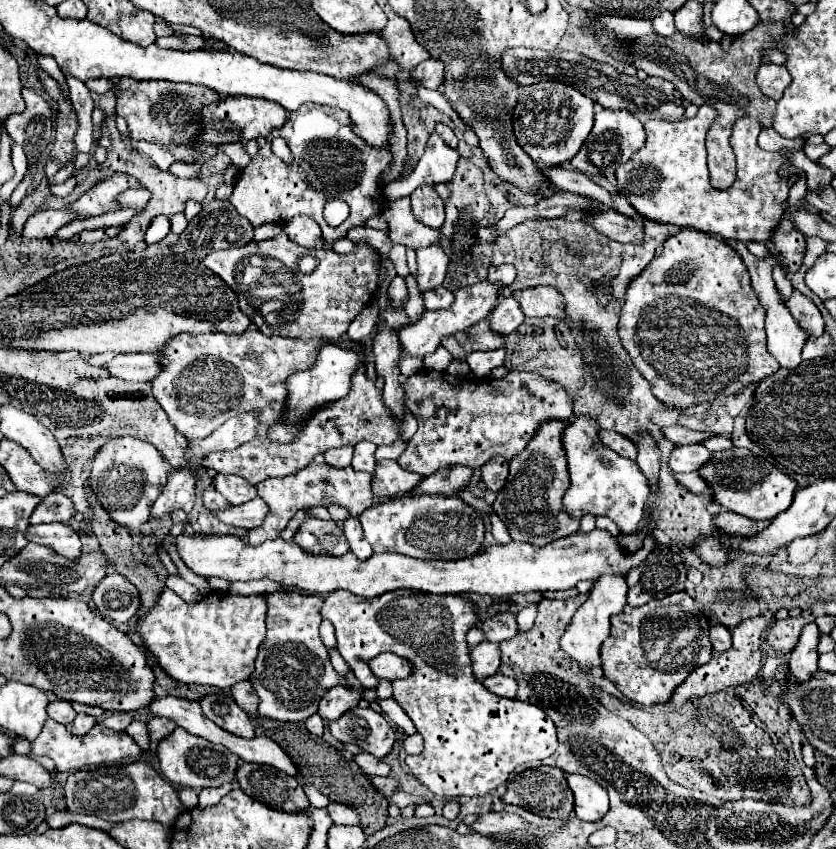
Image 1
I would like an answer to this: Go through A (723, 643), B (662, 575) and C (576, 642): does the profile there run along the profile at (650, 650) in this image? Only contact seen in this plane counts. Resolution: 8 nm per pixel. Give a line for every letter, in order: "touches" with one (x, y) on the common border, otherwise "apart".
A: touches (710, 641)
B: touches (659, 598)
C: touches (607, 638)

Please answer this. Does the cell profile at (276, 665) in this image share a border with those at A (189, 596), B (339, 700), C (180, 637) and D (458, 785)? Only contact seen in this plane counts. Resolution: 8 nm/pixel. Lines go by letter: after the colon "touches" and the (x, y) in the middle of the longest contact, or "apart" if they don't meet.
A: apart
B: touches (326, 692)
C: touches (264, 637)
D: touches (320, 609)

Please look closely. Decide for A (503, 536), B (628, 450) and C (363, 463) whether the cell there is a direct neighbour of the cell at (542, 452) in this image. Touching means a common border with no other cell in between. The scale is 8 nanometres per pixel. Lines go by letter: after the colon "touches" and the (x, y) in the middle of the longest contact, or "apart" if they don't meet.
A: touches (504, 523)
B: apart
C: apart

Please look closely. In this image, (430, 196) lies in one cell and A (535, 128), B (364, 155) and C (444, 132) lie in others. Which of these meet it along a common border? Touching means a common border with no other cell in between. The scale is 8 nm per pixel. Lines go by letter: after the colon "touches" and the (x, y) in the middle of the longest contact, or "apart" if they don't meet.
A: apart
B: apart
C: apart

